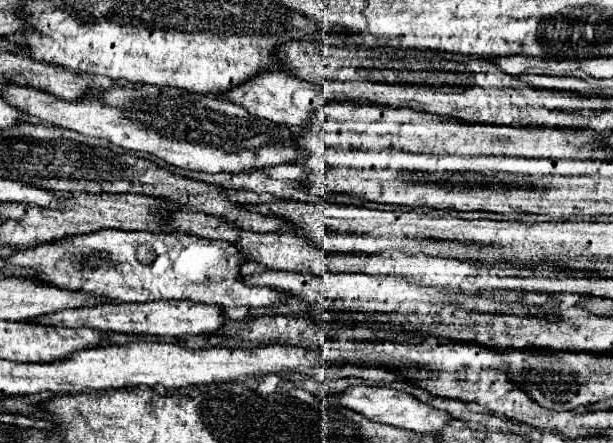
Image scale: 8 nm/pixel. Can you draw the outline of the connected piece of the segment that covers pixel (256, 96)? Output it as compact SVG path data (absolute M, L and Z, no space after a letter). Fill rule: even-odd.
M259 71L249 81L233 87L231 91L225 91L223 97L235 105L241 105L251 115L269 119L273 123L297 125L297 127L305 127L305 119L309 119L309 111L325 103L319 85L301 83L301 79L293 79L293 75L285 75L285 71Z

